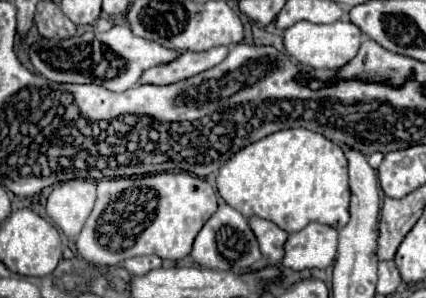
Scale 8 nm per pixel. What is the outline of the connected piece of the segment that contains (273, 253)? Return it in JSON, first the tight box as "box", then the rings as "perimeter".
{"box":[247,217,287,265],"perimeter":[[[249,217],[247,223],[251,225],[251,229],[259,241],[263,259],[271,265],[279,265],[279,261],[283,259],[283,243],[287,239],[287,233],[283,229],[279,229],[273,221],[267,221],[267,219]]]}

